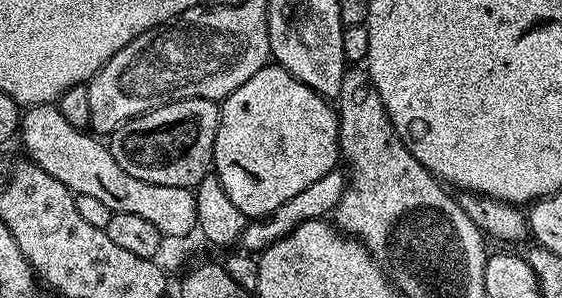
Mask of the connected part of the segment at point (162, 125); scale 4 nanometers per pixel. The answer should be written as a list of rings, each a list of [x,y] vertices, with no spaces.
[[[184,99],[183,101],[175,101],[168,103],[162,107],[156,107],[154,111],[148,111],[146,115],[137,115],[134,119],[129,119],[125,123],[120,123],[114,129],[112,135],[108,136],[107,146],[110,153],[115,157],[115,161],[119,161],[119,165],[127,173],[131,173],[131,177],[139,177],[139,181],[151,181],[155,185],[175,185],[176,187],[196,188],[201,182],[201,178],[210,174],[213,166],[213,146],[215,145],[215,137],[219,129],[219,121],[221,120],[221,108],[212,99]]]

